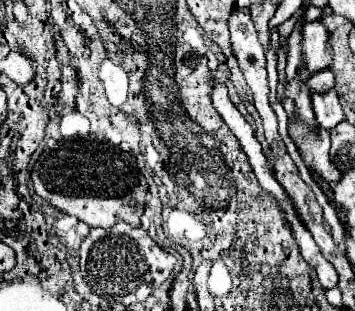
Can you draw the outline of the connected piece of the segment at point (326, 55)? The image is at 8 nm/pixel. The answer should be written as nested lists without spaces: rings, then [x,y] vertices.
[[[320,20],[316,22],[306,22],[304,30],[302,30],[302,60],[306,64],[308,72],[320,72],[324,68],[328,68],[332,64],[332,46],[328,44],[328,30],[324,28],[324,24]]]

